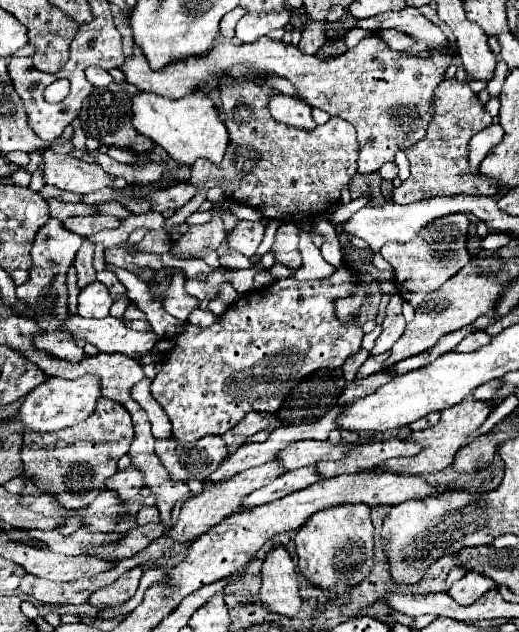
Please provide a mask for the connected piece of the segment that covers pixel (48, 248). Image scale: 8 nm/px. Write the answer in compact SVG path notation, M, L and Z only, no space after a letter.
M49 219L45 227L39 229L33 243L33 251L31 251L33 269L31 269L29 281L17 287L17 299L21 299L21 303L29 303L29 307L33 307L33 315L37 315L37 325L41 329L41 335L33 339L33 343L37 343L37 349L49 351L49 355L65 359L65 361L73 361L73 363L85 359L85 351L79 349L77 339L73 339L73 335L69 335L65 327L61 327L61 319L69 317L67 271L73 265L73 259L83 241L85 239L81 239L79 235L67 231L59 219Z

